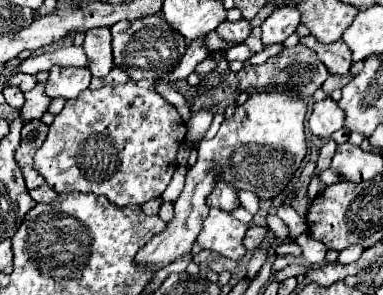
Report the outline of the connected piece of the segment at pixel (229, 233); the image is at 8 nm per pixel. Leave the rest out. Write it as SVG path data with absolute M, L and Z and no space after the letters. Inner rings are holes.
M210 208L204 220L204 232L198 236L198 244L200 248L218 252L232 260L240 260L246 254L242 246L242 238L246 230L248 226L232 218L228 212Z

